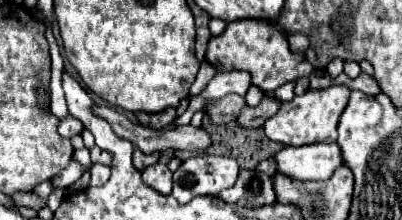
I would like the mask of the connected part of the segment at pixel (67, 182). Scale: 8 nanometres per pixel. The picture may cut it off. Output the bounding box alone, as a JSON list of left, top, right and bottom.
[53,160,85,188]

